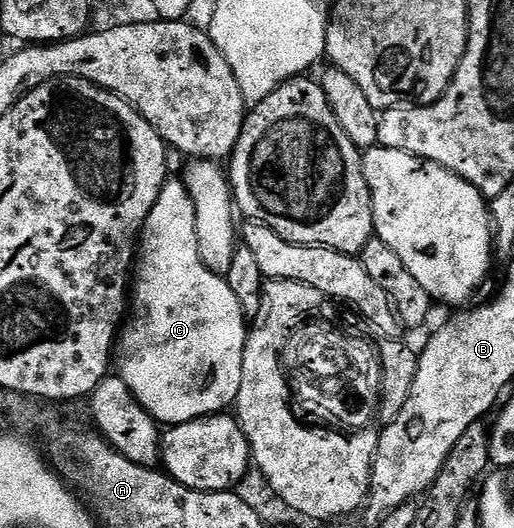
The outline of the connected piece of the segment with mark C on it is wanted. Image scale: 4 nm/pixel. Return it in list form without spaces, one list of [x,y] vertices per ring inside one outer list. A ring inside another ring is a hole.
[[[170,178],[163,185],[163,189],[159,193],[159,201],[155,201],[155,205],[145,222],[145,227],[141,230],[139,246],[135,252],[135,266],[131,271],[131,306],[128,308],[127,318],[120,328],[115,344],[116,370],[119,372],[121,380],[127,385],[127,389],[131,389],[131,393],[139,401],[139,405],[143,405],[143,409],[147,409],[147,413],[151,413],[158,424],[190,423],[191,420],[201,419],[205,415],[216,415],[224,412],[236,404],[237,394],[243,381],[243,353],[245,352],[246,338],[247,320],[235,293],[231,293],[231,285],[227,285],[224,277],[215,274],[211,269],[207,269],[207,265],[199,253],[195,205],[192,197],[189,196],[189,190],[180,178]]]

